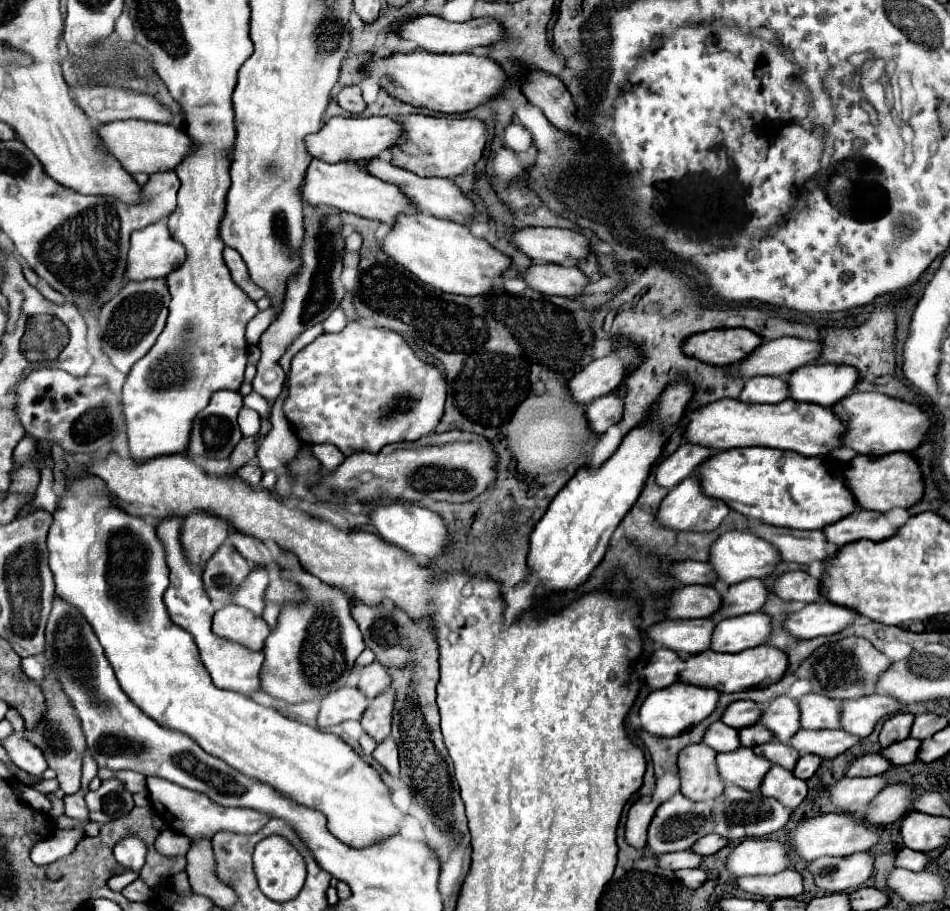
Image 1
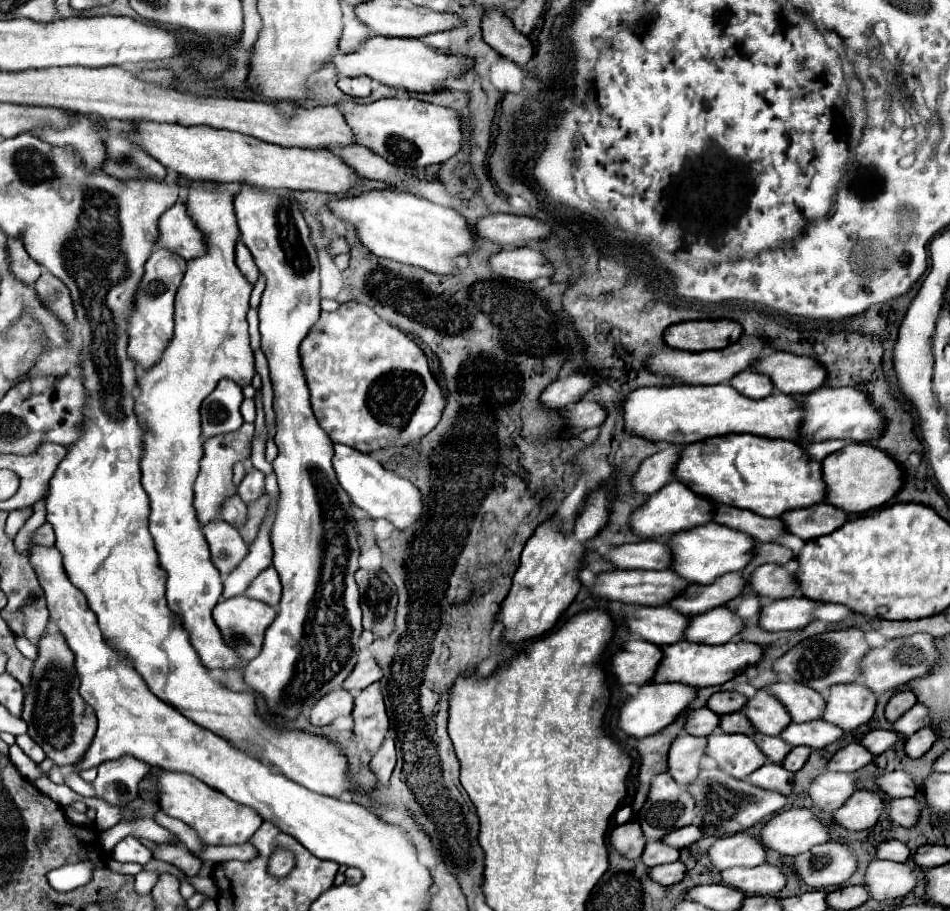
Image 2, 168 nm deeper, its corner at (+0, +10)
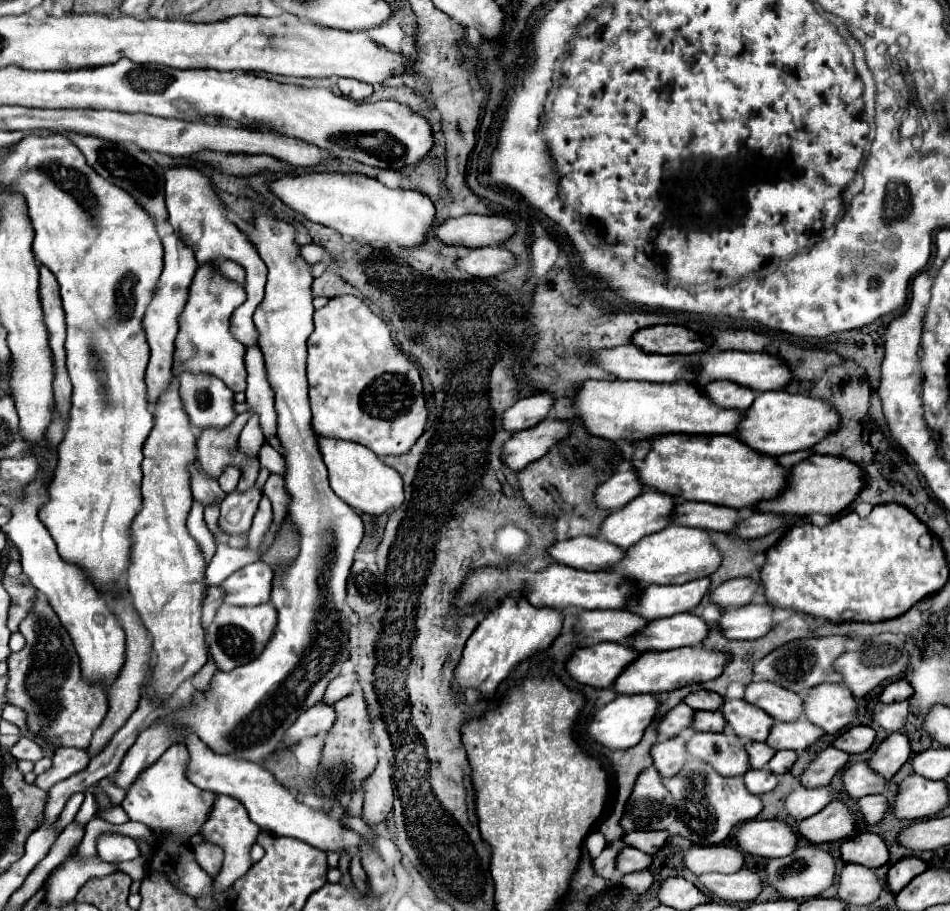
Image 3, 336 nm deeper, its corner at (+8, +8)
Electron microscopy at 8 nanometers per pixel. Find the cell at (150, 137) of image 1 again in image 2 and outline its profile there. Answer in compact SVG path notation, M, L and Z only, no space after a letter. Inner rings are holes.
M135 121L135 125L137 133L129 139L151 153L151 157L167 165L167 169L177 171L187 179L207 179L217 183L237 181L273 189L313 189L333 195L347 193L357 183L357 175L339 157L325 149L287 149L243 133L211 129L205 125L185 127L153 121Z

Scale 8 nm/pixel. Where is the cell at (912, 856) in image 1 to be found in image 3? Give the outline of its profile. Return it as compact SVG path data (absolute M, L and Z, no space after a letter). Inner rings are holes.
M859 833L841 845L841 857L847 863L861 863L877 869L889 861L889 849L879 835Z

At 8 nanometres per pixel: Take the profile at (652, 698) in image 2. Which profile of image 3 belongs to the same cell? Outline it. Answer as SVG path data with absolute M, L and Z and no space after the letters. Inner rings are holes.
M645 693L645 695L619 695L617 699L613 699L609 705L605 705L593 717L593 723L589 725L589 733L591 733L591 737L595 741L599 741L601 745L605 745L609 749L633 747L635 743L639 743L639 739L643 737L645 729L655 719L657 709L659 709L659 697L653 695L653 693Z

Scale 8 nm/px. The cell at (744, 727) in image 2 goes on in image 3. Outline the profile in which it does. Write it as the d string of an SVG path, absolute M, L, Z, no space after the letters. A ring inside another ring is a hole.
M697 711L695 713L695 731L711 731L721 733L725 729L727 721L723 719L721 711Z

